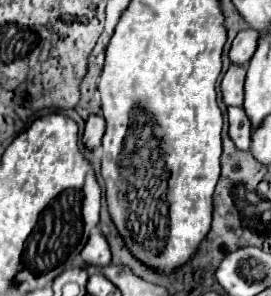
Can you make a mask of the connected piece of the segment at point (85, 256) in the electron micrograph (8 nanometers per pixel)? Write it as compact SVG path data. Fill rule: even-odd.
M98 228L92 230L80 256L82 256L82 262L88 262L88 266L92 266L92 268L104 268L110 264L110 248Z

